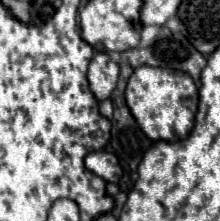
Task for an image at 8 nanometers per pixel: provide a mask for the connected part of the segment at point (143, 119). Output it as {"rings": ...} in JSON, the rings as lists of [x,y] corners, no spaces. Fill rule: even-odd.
{"rings":[[[140,66],[130,76],[124,96],[132,116],[136,118],[138,126],[150,140],[178,142],[192,132],[198,108],[198,88],[190,74],[166,68]]]}

